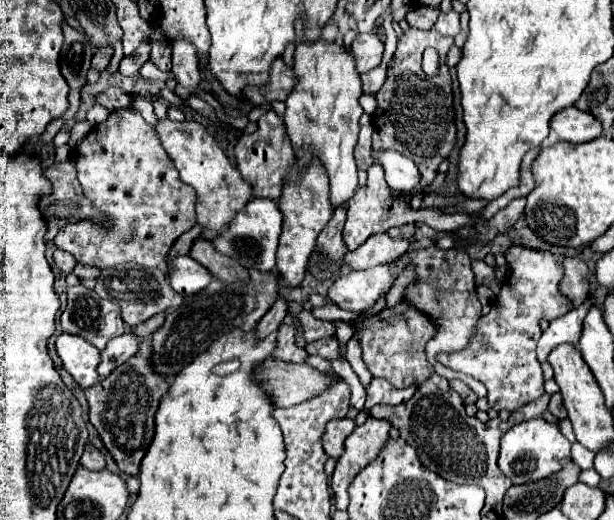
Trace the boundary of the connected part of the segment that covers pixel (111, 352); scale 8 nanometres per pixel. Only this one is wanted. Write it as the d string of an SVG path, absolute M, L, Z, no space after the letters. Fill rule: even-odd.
M125 332L123 336L117 336L113 338L107 348L101 352L101 364L99 364L99 376L101 378L107 378L117 366L121 366L125 360L129 360L131 356L137 354L137 348L141 346L141 340L139 336L131 334L131 332Z

